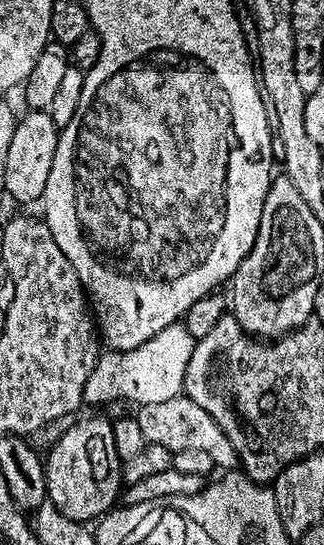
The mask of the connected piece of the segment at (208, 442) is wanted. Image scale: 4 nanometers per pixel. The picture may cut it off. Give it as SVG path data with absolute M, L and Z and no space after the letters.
M178 396L171 400L158 400L155 404L141 404L138 405L135 417L146 442L163 444L163 448L173 452L183 452L186 448L211 452L214 467L221 472L232 471L238 465L231 440L223 436L223 428L219 428L219 424L215 424L215 420L211 420L210 414L204 408L199 408L195 400Z

